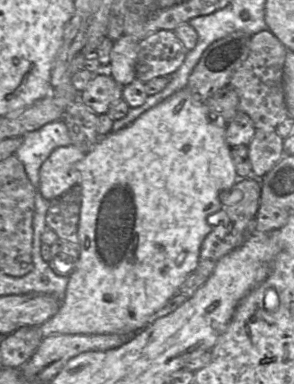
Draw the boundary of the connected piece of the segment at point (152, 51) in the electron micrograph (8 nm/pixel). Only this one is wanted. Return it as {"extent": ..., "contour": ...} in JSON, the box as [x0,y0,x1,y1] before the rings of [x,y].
{"extent":[136,31,187,83],"contour":[[[157,31],[139,43],[139,52],[136,62],[136,78],[143,83],[160,76],[171,76],[184,62],[187,50],[173,31]]]}

